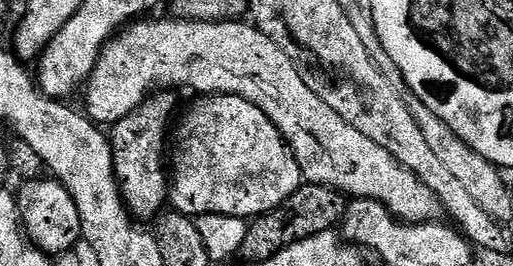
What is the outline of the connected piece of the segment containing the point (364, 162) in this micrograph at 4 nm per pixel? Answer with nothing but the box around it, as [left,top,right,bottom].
[84,19,443,225]

